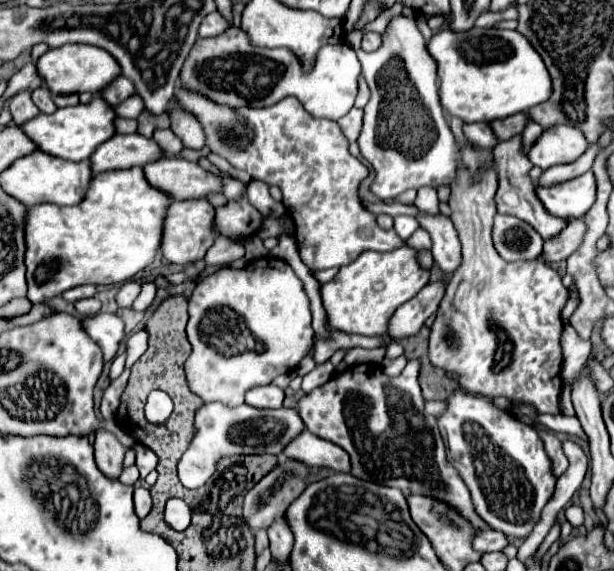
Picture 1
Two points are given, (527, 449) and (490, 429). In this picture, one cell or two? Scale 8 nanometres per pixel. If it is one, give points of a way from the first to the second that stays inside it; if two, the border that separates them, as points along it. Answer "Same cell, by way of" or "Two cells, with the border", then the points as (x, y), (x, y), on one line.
Same cell, by way of (509, 435)

